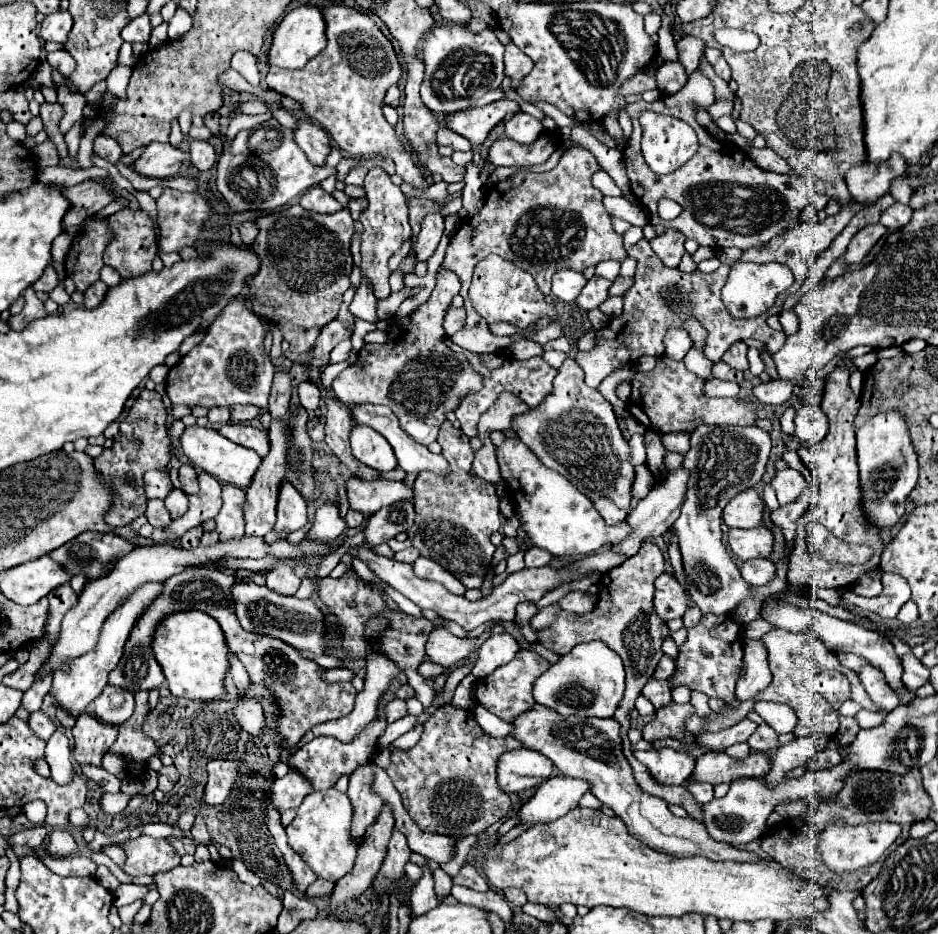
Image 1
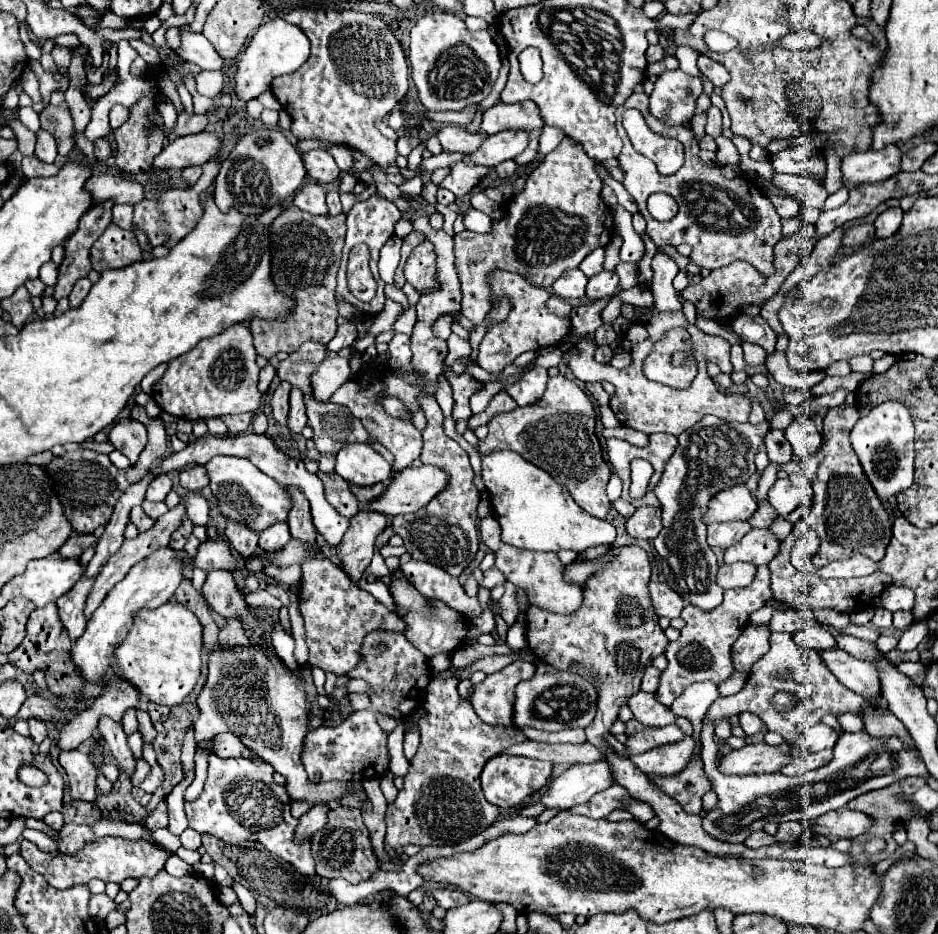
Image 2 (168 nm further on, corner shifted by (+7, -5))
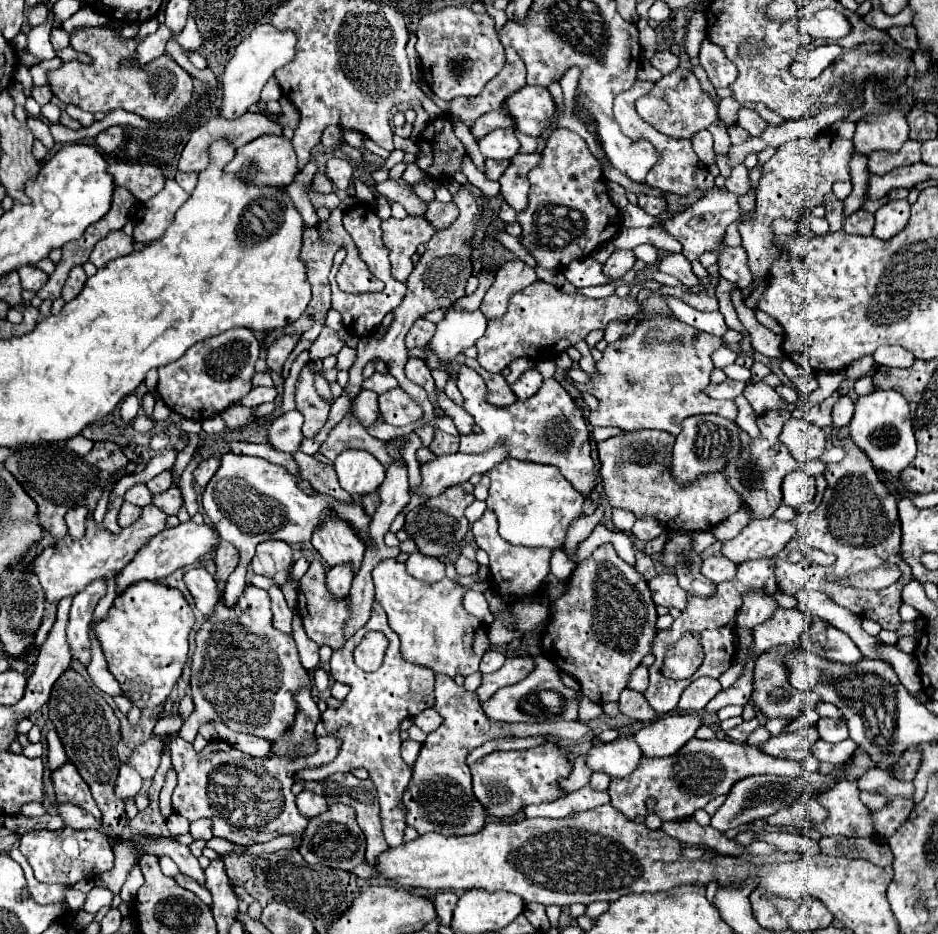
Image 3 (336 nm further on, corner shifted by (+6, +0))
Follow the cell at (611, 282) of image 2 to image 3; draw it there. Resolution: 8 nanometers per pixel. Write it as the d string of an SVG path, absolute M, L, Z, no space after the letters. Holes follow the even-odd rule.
M615 250L609 260L605 262L605 274L611 276L613 280L619 280L627 270L633 268L635 264L635 254L633 250Z

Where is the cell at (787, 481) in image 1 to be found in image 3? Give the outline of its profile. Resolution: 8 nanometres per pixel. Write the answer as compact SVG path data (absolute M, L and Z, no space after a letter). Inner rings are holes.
M795 470L789 476L785 476L783 484L783 504L799 508L803 506L807 500L813 500L817 494L817 484L815 484L815 476L803 472L803 470Z

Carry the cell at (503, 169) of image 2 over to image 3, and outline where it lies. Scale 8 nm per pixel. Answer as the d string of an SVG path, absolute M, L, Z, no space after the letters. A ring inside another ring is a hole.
M533 152L533 154L517 154L511 160L511 166L503 172L503 176L499 178L501 184L501 194L505 198L505 202L515 210L521 212L525 210L527 202L529 202L529 182L527 182L527 174L533 166L537 166L541 154Z

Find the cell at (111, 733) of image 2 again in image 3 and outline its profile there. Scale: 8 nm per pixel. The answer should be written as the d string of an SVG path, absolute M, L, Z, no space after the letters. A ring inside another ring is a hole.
M121 764L119 768L119 776L117 776L117 784L115 784L115 796L119 800L133 800L139 790L141 790L141 776L129 766L129 764Z

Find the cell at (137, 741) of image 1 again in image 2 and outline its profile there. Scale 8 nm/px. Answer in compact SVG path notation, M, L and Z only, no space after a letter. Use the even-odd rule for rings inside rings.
M128 709L124 713L124 719L122 719L122 727L128 735L132 735L136 729L138 729L138 721L136 721L136 709Z

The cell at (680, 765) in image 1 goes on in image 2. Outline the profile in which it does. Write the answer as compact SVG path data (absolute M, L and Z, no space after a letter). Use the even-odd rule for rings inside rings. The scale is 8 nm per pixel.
M686 737L680 743L662 745L642 755L632 755L630 761L646 775L668 777L668 775L678 775L680 771L684 771L684 767L688 767L692 751L694 751L694 741L692 737Z

